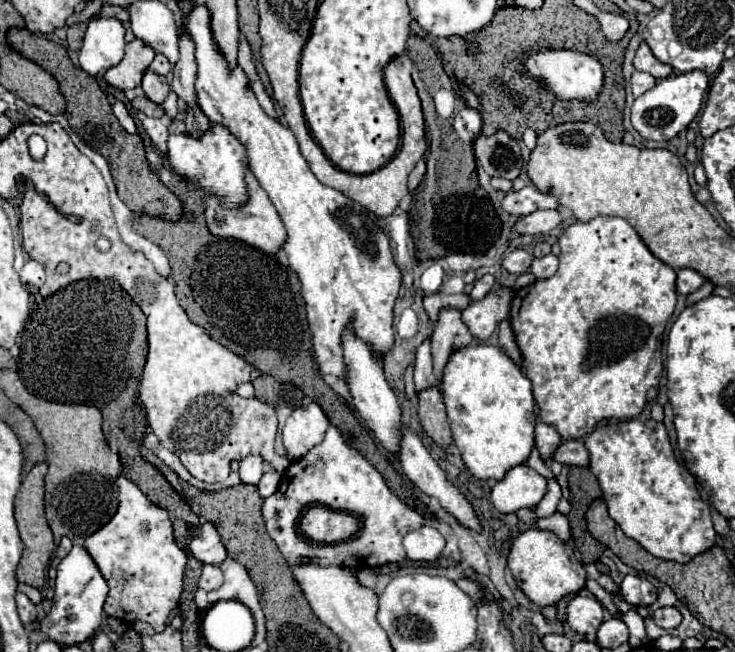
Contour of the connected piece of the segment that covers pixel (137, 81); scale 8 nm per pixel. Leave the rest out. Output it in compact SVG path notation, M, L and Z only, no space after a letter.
M133 39L131 43L127 43L125 47L125 57L119 65L111 67L105 73L105 81L121 91L127 89L135 89L141 85L143 73L149 69L149 65L153 63L155 51L149 49L143 41Z

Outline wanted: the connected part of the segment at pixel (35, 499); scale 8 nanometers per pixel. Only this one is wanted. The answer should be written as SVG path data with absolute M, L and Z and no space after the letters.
M37 463L23 479L17 499L15 499L15 519L17 519L21 541L25 543L25 551L23 551L21 563L17 567L17 581L27 583L37 589L41 589L45 585L45 571L47 571L47 565L49 565L49 559L51 559L51 553L55 547L53 533L45 521L45 511L43 511L43 477L45 477L45 473L47 473L47 463Z

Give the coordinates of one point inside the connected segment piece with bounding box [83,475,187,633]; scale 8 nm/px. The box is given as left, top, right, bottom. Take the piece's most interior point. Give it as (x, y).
(135, 551)

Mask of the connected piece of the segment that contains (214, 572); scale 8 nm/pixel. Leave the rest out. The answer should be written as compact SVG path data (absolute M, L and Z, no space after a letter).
M203 565L198 589L206 591L208 594L215 589L219 589L224 583L224 575L217 565Z

